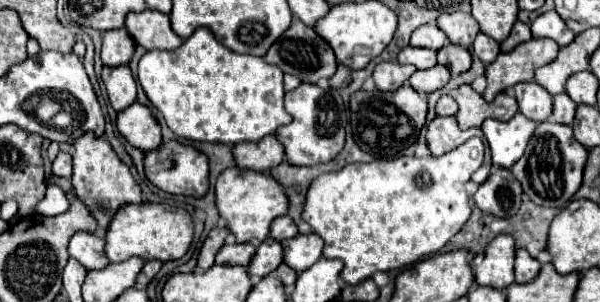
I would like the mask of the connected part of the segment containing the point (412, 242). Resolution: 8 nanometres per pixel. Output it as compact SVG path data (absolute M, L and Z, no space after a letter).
M474 137L440 157L404 155L390 161L350 163L340 171L326 173L312 181L306 193L302 219L314 229L314 233L318 233L324 239L322 255L326 259L340 259L344 263L340 277L346 283L356 285L358 281L372 277L374 271L402 269L420 261L426 255L438 253L470 217L466 183L470 181L470 175L482 165L482 159L482 141Z

